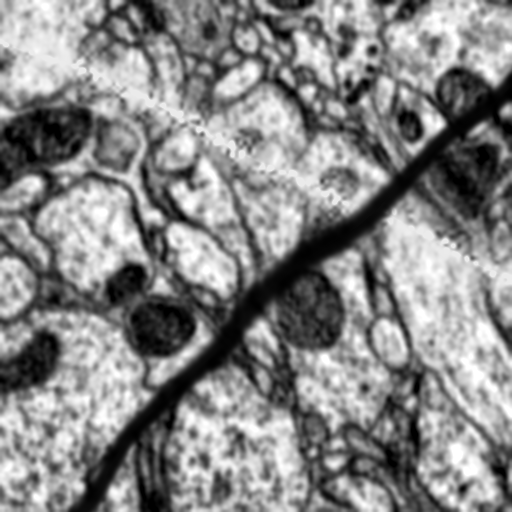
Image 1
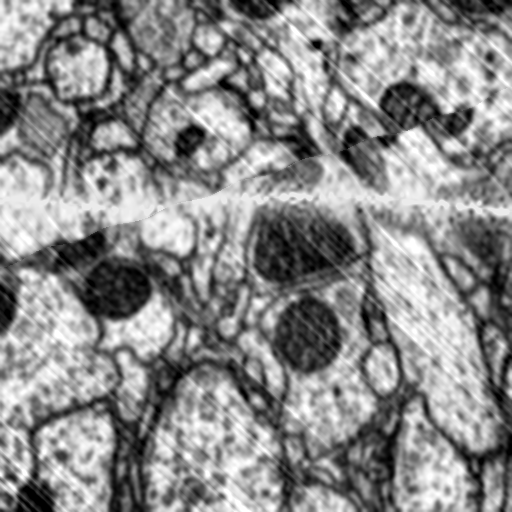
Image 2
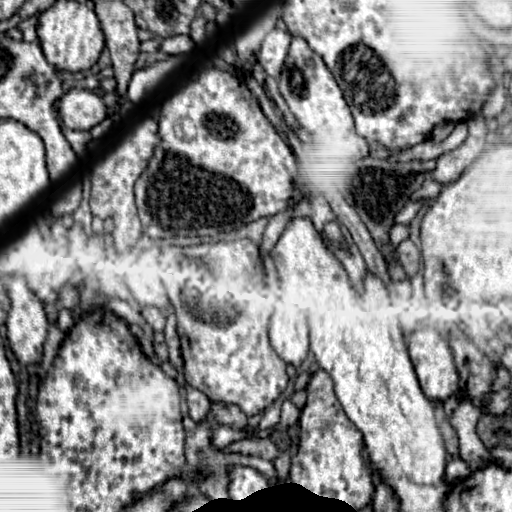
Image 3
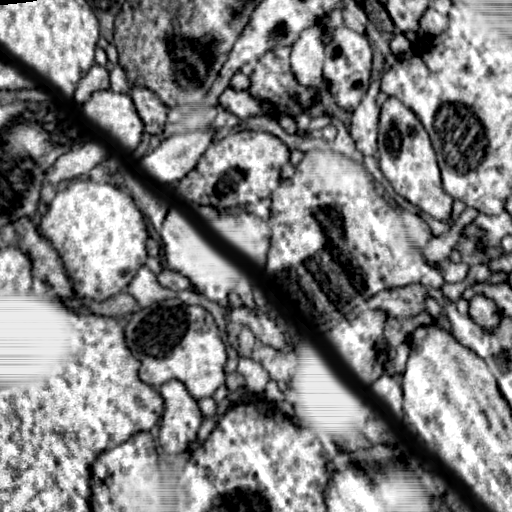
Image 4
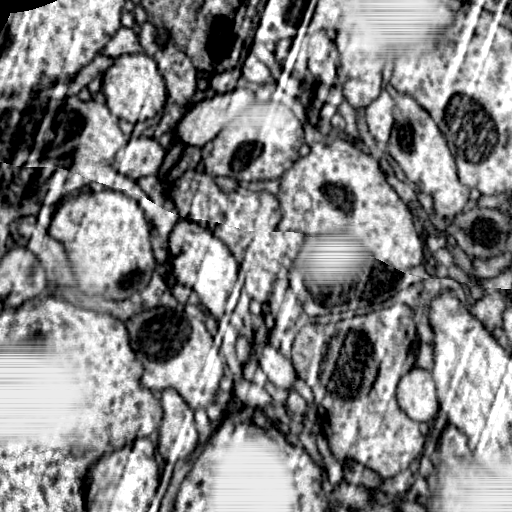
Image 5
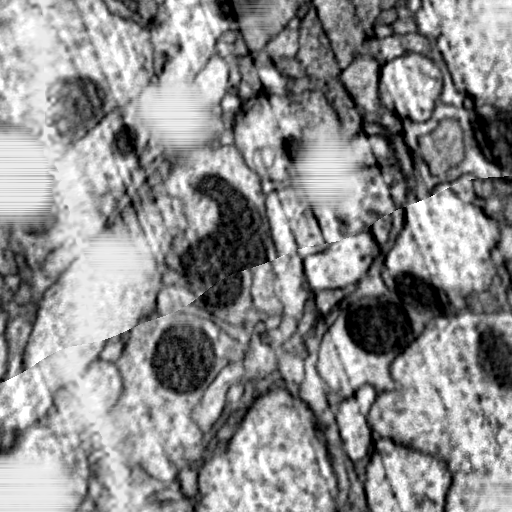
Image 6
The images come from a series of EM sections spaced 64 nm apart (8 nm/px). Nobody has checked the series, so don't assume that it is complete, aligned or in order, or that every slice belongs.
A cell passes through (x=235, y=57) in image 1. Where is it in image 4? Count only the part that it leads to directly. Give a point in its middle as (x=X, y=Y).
(x=198, y=120)

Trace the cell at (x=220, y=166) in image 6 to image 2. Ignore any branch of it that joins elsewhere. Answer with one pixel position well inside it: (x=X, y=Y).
(x=307, y=226)

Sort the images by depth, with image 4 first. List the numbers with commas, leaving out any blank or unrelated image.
4, 5, 3, 1, 2, 6

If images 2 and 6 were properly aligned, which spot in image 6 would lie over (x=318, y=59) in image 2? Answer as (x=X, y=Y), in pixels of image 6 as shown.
(x=171, y=59)

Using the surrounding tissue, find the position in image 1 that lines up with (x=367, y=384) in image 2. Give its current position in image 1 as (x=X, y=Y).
(x=378, y=360)

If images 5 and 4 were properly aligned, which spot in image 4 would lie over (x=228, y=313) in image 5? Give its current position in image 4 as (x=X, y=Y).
(x=226, y=295)

